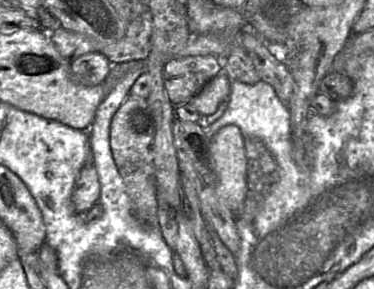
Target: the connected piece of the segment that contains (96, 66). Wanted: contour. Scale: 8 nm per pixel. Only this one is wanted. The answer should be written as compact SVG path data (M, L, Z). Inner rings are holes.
M90 51L71 59L72 78L86 86L104 81L110 68L110 60L100 51Z

